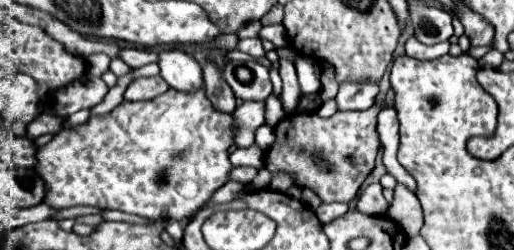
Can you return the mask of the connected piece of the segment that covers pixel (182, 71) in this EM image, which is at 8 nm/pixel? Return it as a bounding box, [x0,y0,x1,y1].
[159,49,203,91]

